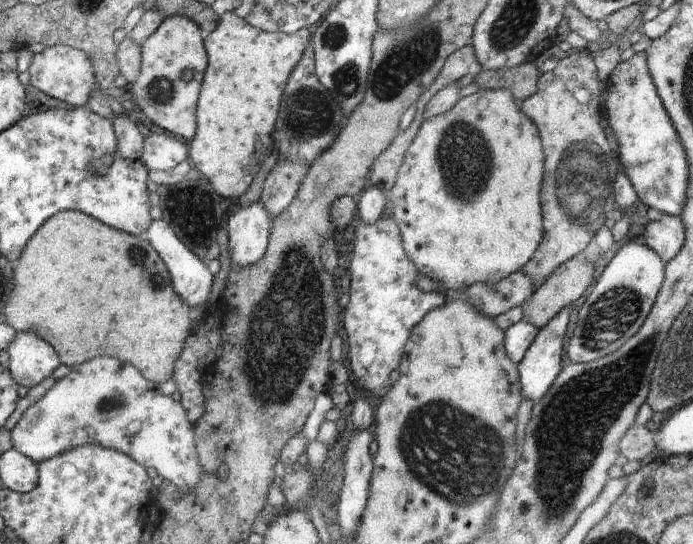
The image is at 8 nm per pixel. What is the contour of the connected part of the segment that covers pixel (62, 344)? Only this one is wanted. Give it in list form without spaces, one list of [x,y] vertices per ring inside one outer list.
[[[75,210],[57,212],[46,220],[32,235],[32,238],[26,243],[20,255],[18,266],[13,270],[13,287],[3,308],[6,323],[17,333],[34,333],[42,337],[54,348],[61,364],[73,367],[74,365],[86,362],[86,360],[89,361],[90,358],[94,358],[94,356],[114,356],[114,354],[116,354],[118,360],[128,362],[128,364],[134,366],[142,376],[145,376],[146,380],[159,386],[170,380],[172,376],[174,363],[177,361],[178,355],[185,345],[186,337],[189,335],[193,310],[187,307],[181,298],[174,296],[174,290],[172,290],[172,284],[170,284],[171,278],[168,276],[168,269],[164,261],[158,258],[158,256],[159,254],[146,240],[140,240],[140,238],[136,238],[136,236],[130,236],[130,234],[126,234],[126,232],[113,229],[89,214]]]

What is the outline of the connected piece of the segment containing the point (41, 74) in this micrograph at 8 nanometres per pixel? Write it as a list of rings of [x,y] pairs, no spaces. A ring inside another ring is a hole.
[[[66,45],[46,47],[42,52],[36,53],[32,58],[28,72],[30,73],[29,84],[35,86],[44,94],[58,98],[58,100],[75,107],[86,105],[91,93],[99,88],[91,56]]]

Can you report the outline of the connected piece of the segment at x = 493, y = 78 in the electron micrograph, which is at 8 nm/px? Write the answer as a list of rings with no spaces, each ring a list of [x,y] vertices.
[[[534,62],[524,63],[511,69],[489,71],[482,69],[473,80],[478,91],[505,90],[517,101],[523,101],[532,96],[537,90],[538,70]]]

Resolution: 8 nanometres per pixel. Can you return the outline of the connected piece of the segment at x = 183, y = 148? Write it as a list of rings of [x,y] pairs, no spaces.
[[[146,132],[143,139],[143,152],[139,156],[147,170],[167,171],[188,159],[186,142],[166,134]]]

